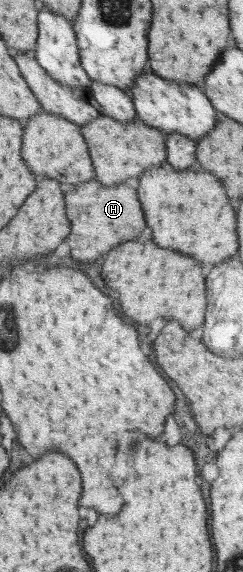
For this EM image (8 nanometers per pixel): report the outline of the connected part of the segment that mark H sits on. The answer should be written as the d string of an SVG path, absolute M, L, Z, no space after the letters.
M91 179L80 185L72 185L64 188L66 193L66 213L70 219L72 233L68 236L71 257L74 261L82 263L94 263L102 255L106 255L112 247L132 241L140 235L140 231L146 227L146 221L142 217L140 201L137 191L125 183L117 183L108 186Z

